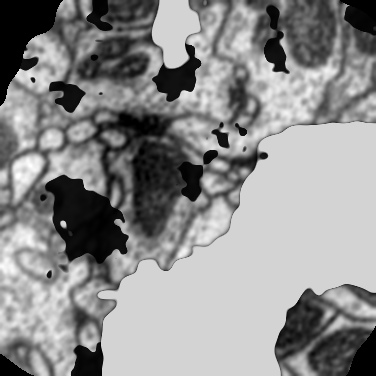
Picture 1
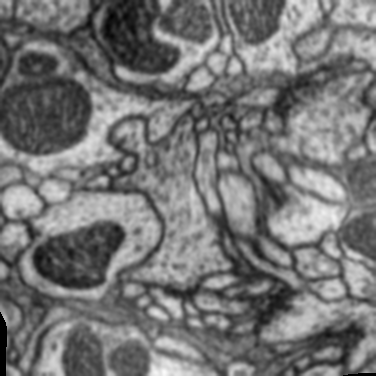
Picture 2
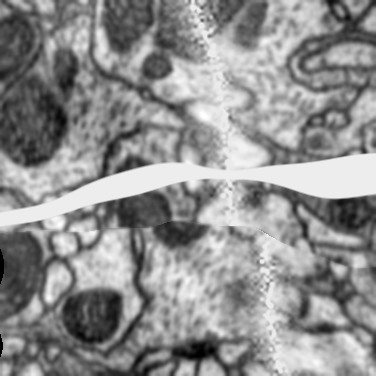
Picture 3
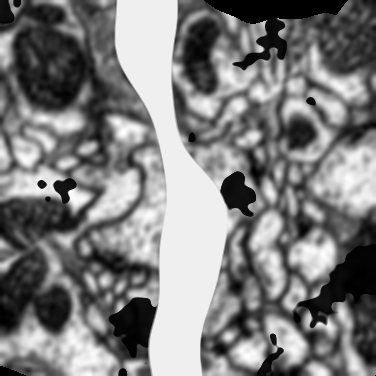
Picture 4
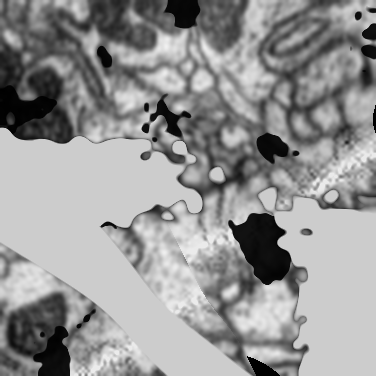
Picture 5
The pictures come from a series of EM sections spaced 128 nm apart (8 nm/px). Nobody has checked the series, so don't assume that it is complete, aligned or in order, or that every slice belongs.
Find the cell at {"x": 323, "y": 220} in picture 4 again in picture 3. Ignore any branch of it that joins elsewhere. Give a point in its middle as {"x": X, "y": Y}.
{"x": 317, "y": 230}

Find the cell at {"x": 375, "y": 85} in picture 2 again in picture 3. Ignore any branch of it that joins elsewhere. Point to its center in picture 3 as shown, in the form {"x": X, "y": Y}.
{"x": 335, "y": 118}

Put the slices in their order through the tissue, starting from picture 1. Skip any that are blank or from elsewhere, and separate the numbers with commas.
1, 3, 5, 2, 4

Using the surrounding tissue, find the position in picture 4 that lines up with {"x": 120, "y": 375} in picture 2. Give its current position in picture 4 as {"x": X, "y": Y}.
{"x": 44, "y": 329}

